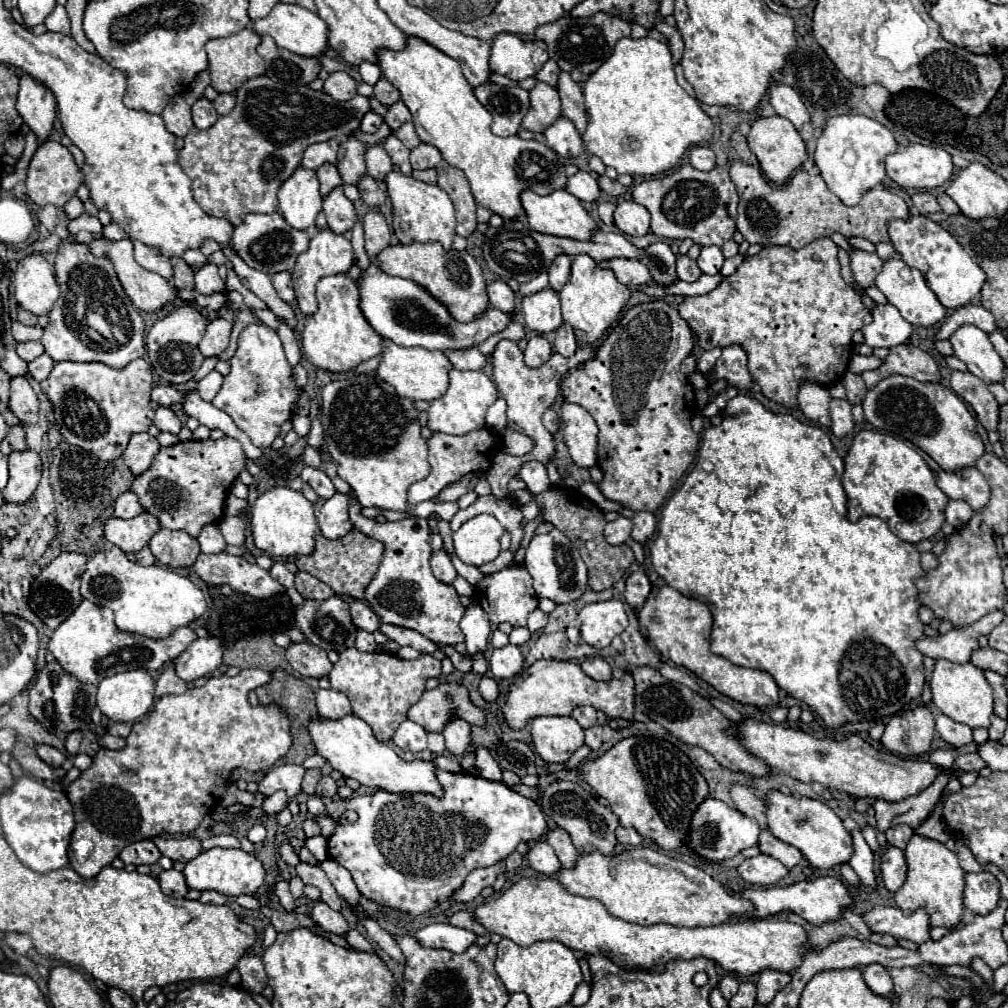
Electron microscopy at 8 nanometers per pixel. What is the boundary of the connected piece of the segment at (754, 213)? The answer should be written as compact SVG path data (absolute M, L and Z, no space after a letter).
M733 163L729 167L731 181L737 185L739 193L739 215L737 215L737 231L745 237L747 243L757 243L761 247L787 245L789 249L801 249L819 237L831 237L833 233L841 233L845 239L863 237L871 243L889 243L887 225L891 219L909 217L907 203L887 191L885 187L875 187L867 191L859 205L847 207L841 199L829 191L821 175L811 175L805 171L797 171L785 185L771 185L765 181L761 171L747 163Z

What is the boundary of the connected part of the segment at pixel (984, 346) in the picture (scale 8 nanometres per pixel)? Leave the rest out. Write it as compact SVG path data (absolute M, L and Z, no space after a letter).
M963 325L951 337L951 345L955 355L967 365L973 375L981 377L987 385L1003 383L1005 363L991 345L985 331L977 329L975 325Z

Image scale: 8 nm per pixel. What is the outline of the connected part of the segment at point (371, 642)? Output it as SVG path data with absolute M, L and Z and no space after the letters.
M357 631L357 641L355 641L355 647L359 649L359 651L367 651L367 653L373 653L373 651L377 651L377 643L375 643L375 639L373 639L373 633L369 633L369 631Z

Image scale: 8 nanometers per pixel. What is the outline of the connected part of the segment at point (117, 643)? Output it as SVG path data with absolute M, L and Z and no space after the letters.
M83 599L81 605L51 635L49 651L59 661L59 665L71 675L75 675L81 683L99 685L101 679L123 673L123 671L159 669L163 667L163 663L179 657L195 639L197 635L191 627L179 627L171 637L161 641L153 641L135 633L125 633L117 629L117 625L113 623L111 609L99 607Z

